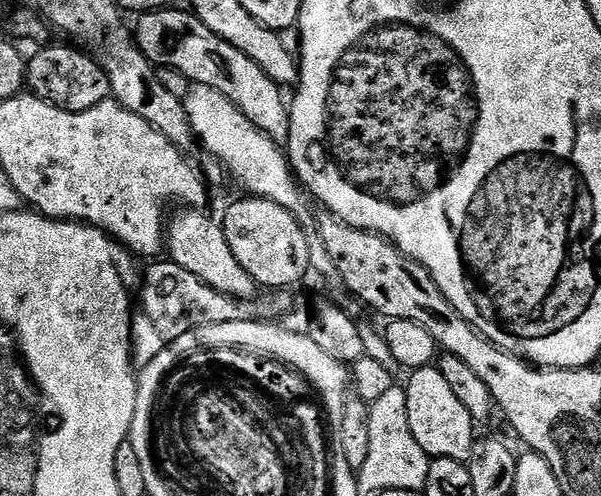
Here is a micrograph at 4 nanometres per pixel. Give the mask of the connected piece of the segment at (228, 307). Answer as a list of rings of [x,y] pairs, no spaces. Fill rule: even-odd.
[[[164,262],[164,264],[155,264],[147,272],[147,277],[143,280],[143,289],[139,292],[139,300],[137,296],[137,303],[133,308],[133,315],[131,318],[131,354],[133,357],[133,363],[136,369],[142,370],[149,362],[153,362],[153,358],[157,358],[157,354],[161,354],[161,350],[165,350],[173,342],[177,342],[177,338],[181,338],[185,334],[189,334],[195,328],[204,328],[205,326],[221,326],[225,322],[237,322],[238,320],[253,320],[260,314],[258,303],[244,302],[242,300],[234,300],[229,294],[221,294],[221,290],[213,290],[213,286],[205,286],[205,282],[201,282],[194,274],[189,274],[189,270],[181,270],[181,266],[170,262]]]

